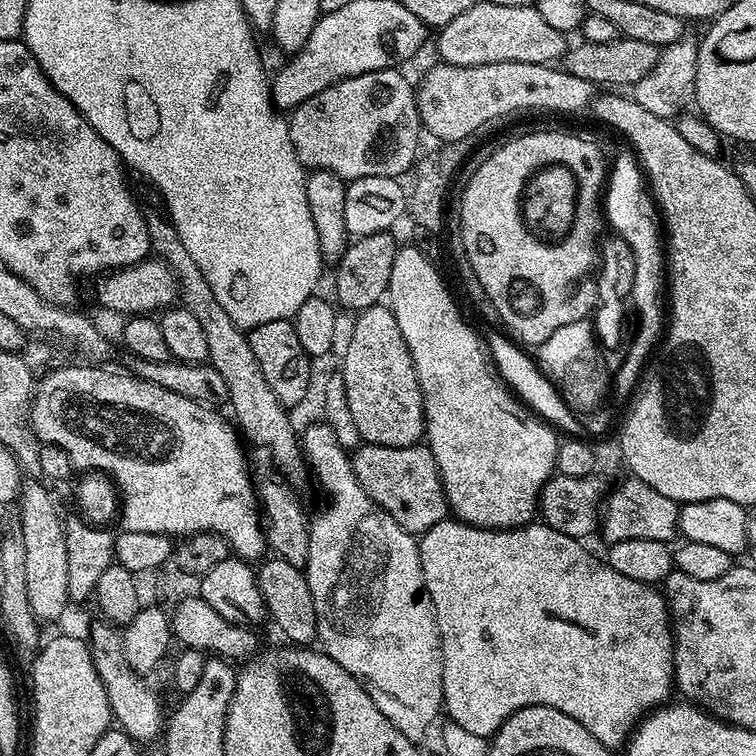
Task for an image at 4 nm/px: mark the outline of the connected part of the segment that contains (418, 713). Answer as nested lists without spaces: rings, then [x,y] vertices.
[[[323,422],[304,430],[302,432],[302,447],[311,475],[314,480],[320,483],[320,488],[324,491],[325,498],[328,499],[324,504],[324,509],[316,517],[313,515],[310,520],[310,552],[306,567],[310,598],[314,598],[314,614],[318,622],[316,634],[319,647],[330,658],[334,658],[334,662],[338,662],[338,666],[342,666],[342,670],[346,670],[346,674],[350,674],[359,684],[364,685],[370,698],[374,698],[374,706],[378,706],[378,710],[382,710],[382,714],[386,714],[386,718],[390,718],[390,722],[395,728],[402,730],[402,734],[406,734],[406,738],[420,742],[420,739],[427,734],[428,727],[435,722],[436,715],[441,715],[444,706],[444,687],[442,686],[442,666],[444,663],[442,662],[440,631],[436,625],[434,606],[430,602],[428,591],[424,585],[422,558],[420,557],[420,545],[417,537],[413,533],[407,532],[402,526],[398,526],[398,522],[394,522],[394,518],[390,518],[390,514],[386,510],[382,510],[382,506],[378,506],[378,502],[374,502],[374,498],[370,498],[370,494],[366,494],[366,490],[362,490],[362,486],[358,486],[358,480],[354,478],[349,449],[343,448],[339,444],[338,439],[335,438],[334,430],[329,424]]]

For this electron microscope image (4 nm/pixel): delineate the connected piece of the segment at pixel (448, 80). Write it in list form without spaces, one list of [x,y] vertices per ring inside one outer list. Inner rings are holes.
[[[436,62],[436,65],[421,78],[420,84],[415,85],[416,90],[416,109],[420,115],[420,122],[425,133],[437,136],[437,141],[447,142],[449,140],[461,140],[470,134],[484,130],[491,120],[500,120],[503,116],[508,116],[511,112],[520,112],[523,108],[545,108],[548,112],[580,112],[591,105],[594,97],[597,95],[597,85],[586,82],[586,78],[574,78],[574,74],[564,71],[563,67],[553,66],[552,64],[531,64],[530,62],[494,62],[486,66],[454,66],[443,62]]]

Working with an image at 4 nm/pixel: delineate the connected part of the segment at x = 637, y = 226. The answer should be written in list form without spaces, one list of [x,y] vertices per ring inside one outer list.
[[[630,148],[620,151],[613,164],[611,161],[610,171],[606,180],[604,190],[604,199],[602,202],[605,219],[611,224],[610,228],[618,233],[633,252],[633,260],[635,262],[635,276],[633,282],[631,303],[633,309],[638,312],[638,332],[634,336],[632,346],[629,348],[622,364],[617,372],[615,370],[612,378],[612,390],[618,397],[627,399],[631,397],[639,385],[645,364],[653,355],[655,348],[659,345],[664,334],[665,315],[662,316],[662,298],[666,290],[666,252],[662,241],[662,222],[659,215],[659,209],[653,198],[651,191],[647,187],[646,178],[643,169],[640,167],[639,157]]]

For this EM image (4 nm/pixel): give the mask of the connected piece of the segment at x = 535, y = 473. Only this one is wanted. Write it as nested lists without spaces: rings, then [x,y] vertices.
[[[401,247],[394,258],[394,270],[390,270],[390,282],[386,303],[391,308],[394,318],[398,318],[398,330],[402,330],[402,338],[406,338],[406,346],[410,350],[410,358],[414,358],[414,370],[418,374],[418,384],[424,399],[424,434],[426,447],[434,454],[434,462],[440,471],[440,481],[444,487],[444,496],[455,519],[463,520],[465,524],[473,524],[479,528],[520,528],[524,524],[533,523],[538,516],[538,501],[544,483],[556,472],[556,450],[558,447],[558,432],[552,424],[545,422],[534,413],[511,388],[504,383],[489,356],[485,341],[464,321],[456,300],[450,289],[444,285],[440,272],[416,248]]]

